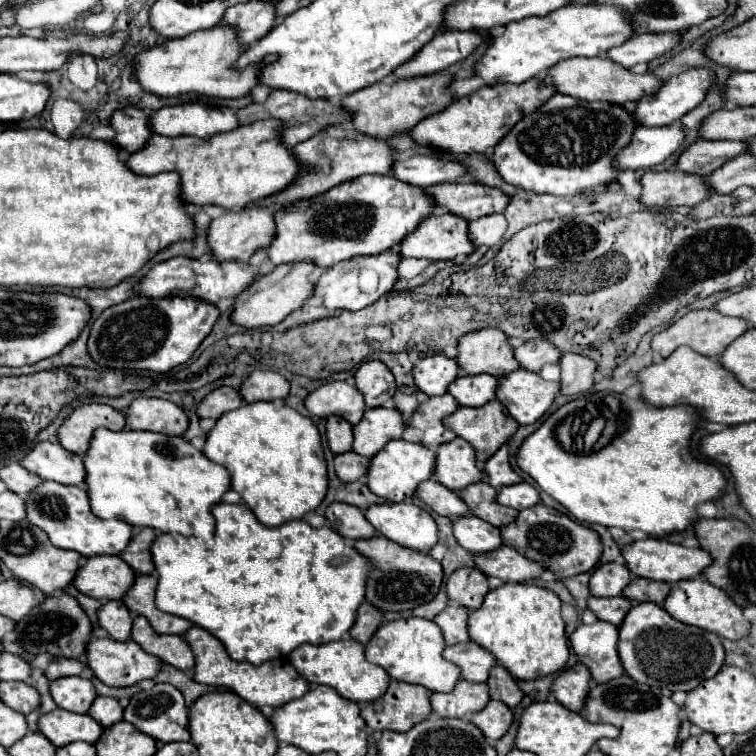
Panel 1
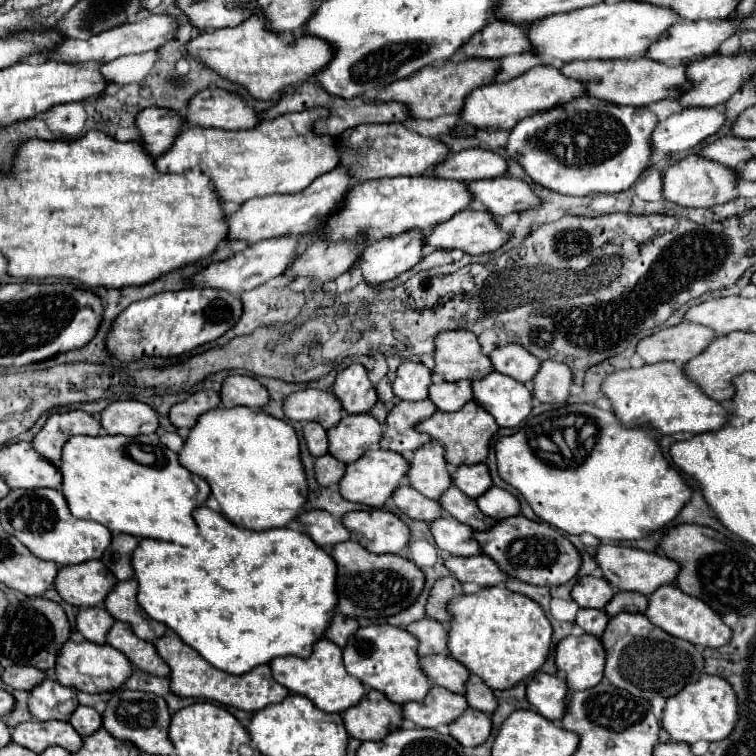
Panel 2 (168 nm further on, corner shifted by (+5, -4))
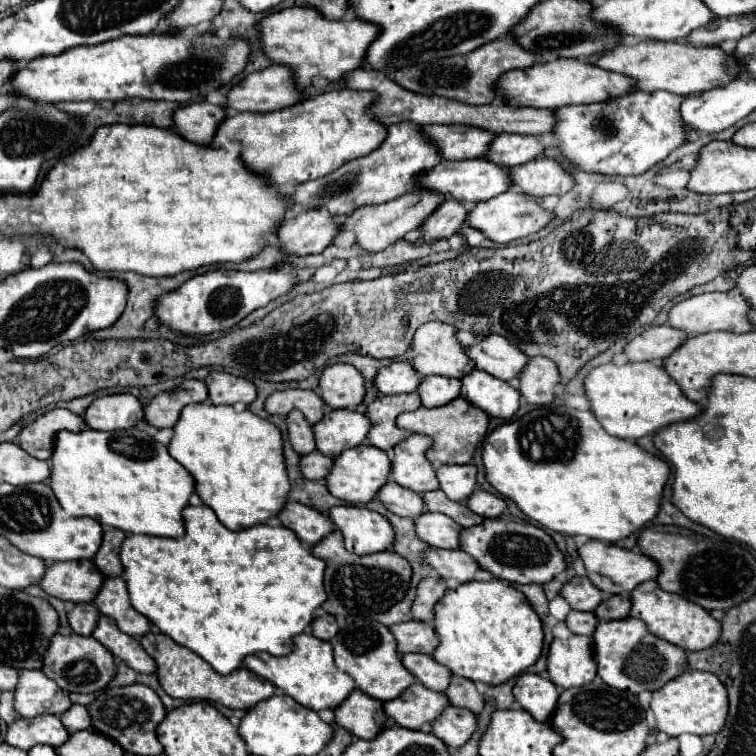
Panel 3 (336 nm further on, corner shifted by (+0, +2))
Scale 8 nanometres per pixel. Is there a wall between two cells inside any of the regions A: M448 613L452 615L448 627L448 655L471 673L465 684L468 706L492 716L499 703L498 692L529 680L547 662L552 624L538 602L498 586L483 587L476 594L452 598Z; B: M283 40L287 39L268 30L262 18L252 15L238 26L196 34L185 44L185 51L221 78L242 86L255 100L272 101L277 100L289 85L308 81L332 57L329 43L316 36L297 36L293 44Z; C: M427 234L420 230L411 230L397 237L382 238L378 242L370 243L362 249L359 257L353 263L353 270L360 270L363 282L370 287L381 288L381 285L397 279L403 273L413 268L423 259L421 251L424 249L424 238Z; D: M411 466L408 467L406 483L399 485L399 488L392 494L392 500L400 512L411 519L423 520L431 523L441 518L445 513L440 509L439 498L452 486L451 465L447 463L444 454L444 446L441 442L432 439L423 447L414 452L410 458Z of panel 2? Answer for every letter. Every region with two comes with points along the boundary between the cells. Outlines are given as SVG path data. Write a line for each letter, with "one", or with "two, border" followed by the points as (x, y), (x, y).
A: two, border (471, 674), (474, 673), (479, 676), (497, 692)
B: one
C: one
D: two, border (406, 483), (422, 493), (437, 501)

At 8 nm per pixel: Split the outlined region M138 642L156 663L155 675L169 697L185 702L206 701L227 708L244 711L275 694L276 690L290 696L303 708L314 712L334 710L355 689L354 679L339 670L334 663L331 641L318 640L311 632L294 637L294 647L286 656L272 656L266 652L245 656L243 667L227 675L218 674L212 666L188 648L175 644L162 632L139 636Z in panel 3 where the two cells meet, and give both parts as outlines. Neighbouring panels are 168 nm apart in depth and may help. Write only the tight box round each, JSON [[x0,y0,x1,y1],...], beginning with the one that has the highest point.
[[138,632,275,711],[243,632,355,712]]

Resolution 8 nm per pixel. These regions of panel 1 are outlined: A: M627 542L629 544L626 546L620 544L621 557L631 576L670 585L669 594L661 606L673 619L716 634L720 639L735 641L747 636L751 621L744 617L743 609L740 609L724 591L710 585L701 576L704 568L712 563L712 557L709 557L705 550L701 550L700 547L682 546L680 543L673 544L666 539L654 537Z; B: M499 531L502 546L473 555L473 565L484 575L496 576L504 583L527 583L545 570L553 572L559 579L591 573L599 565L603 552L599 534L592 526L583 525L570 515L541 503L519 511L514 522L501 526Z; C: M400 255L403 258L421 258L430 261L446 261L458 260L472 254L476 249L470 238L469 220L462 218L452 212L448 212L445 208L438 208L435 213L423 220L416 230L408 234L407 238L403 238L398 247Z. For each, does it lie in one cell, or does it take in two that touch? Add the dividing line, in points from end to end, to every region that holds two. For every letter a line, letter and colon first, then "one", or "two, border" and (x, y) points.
A: two, border (700, 576), (680, 579), (669, 584)
B: two, border (502, 545), (511, 547), (545, 569)
C: one

